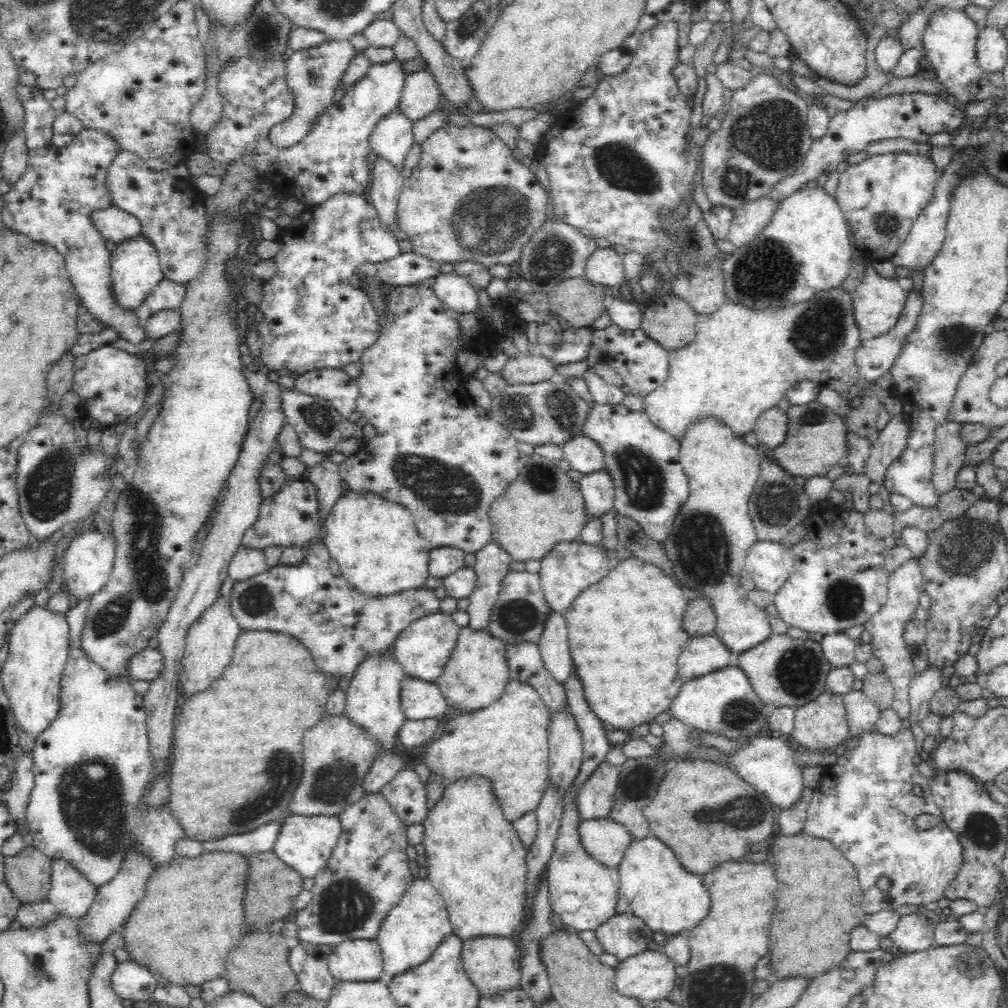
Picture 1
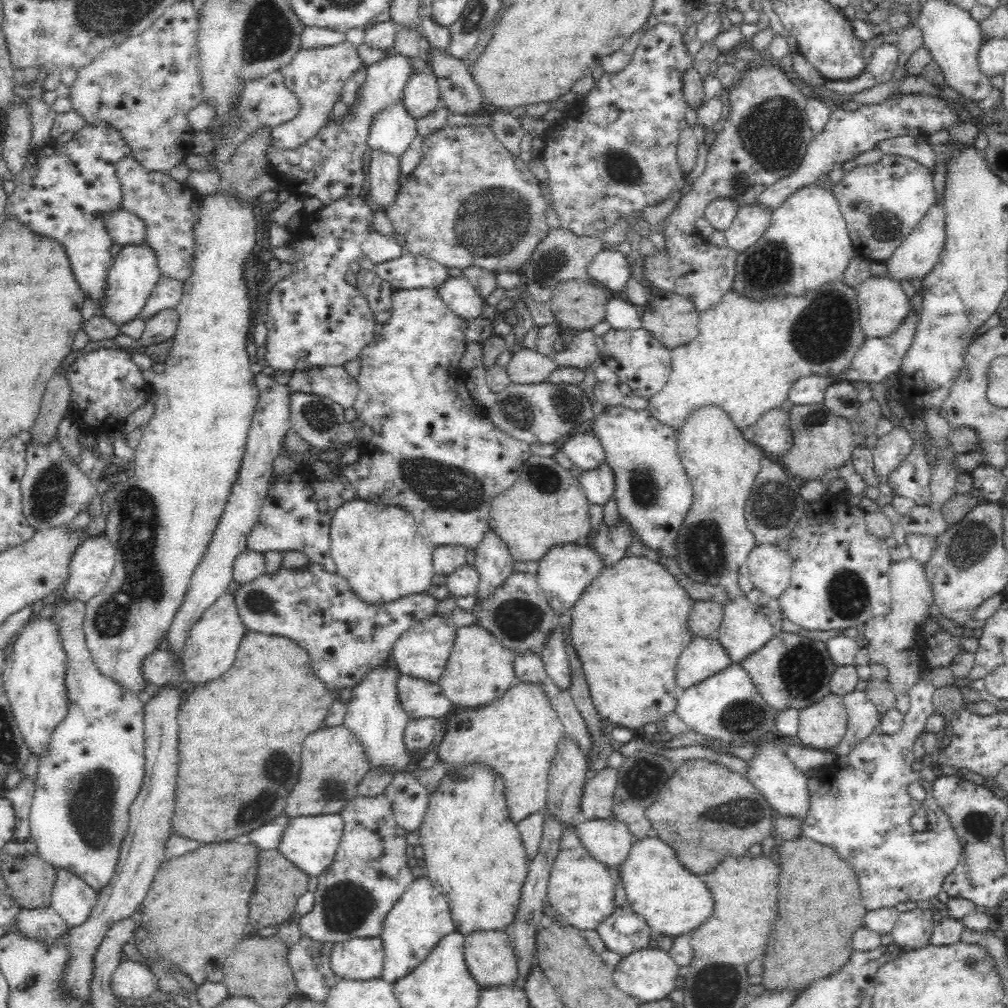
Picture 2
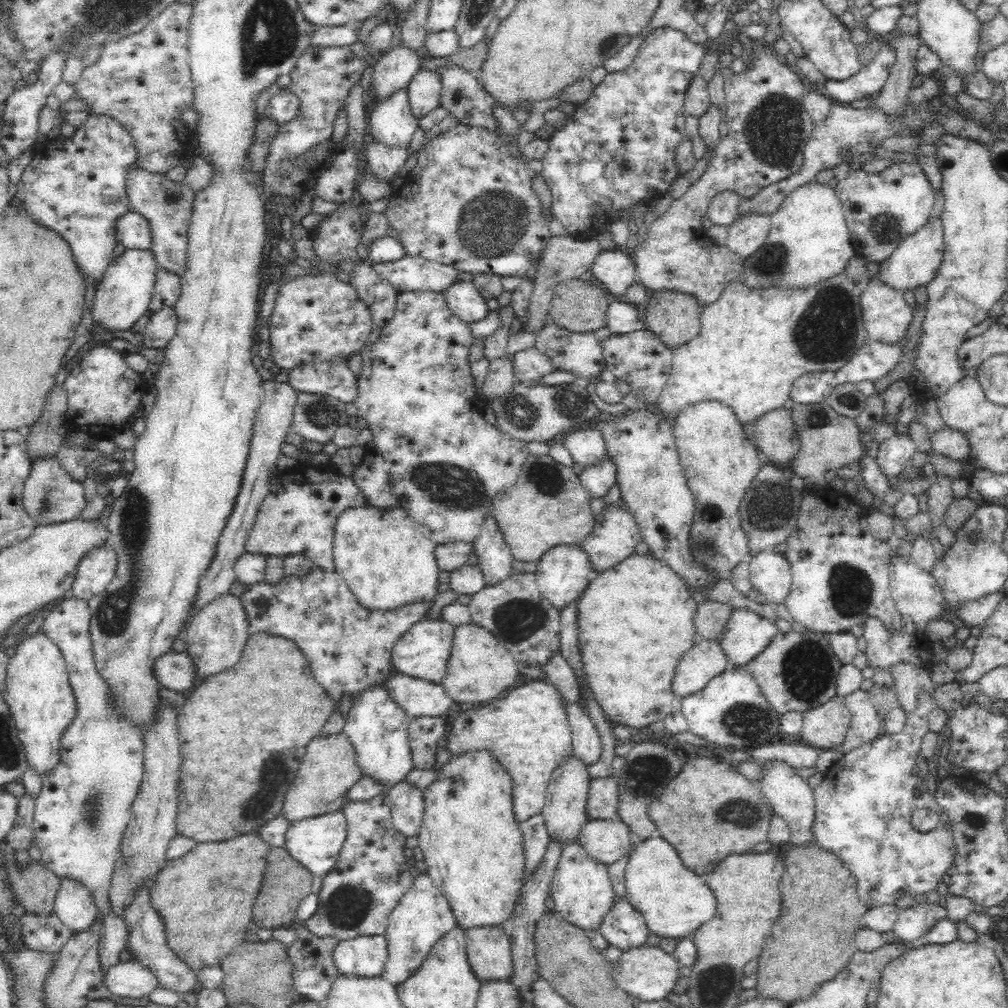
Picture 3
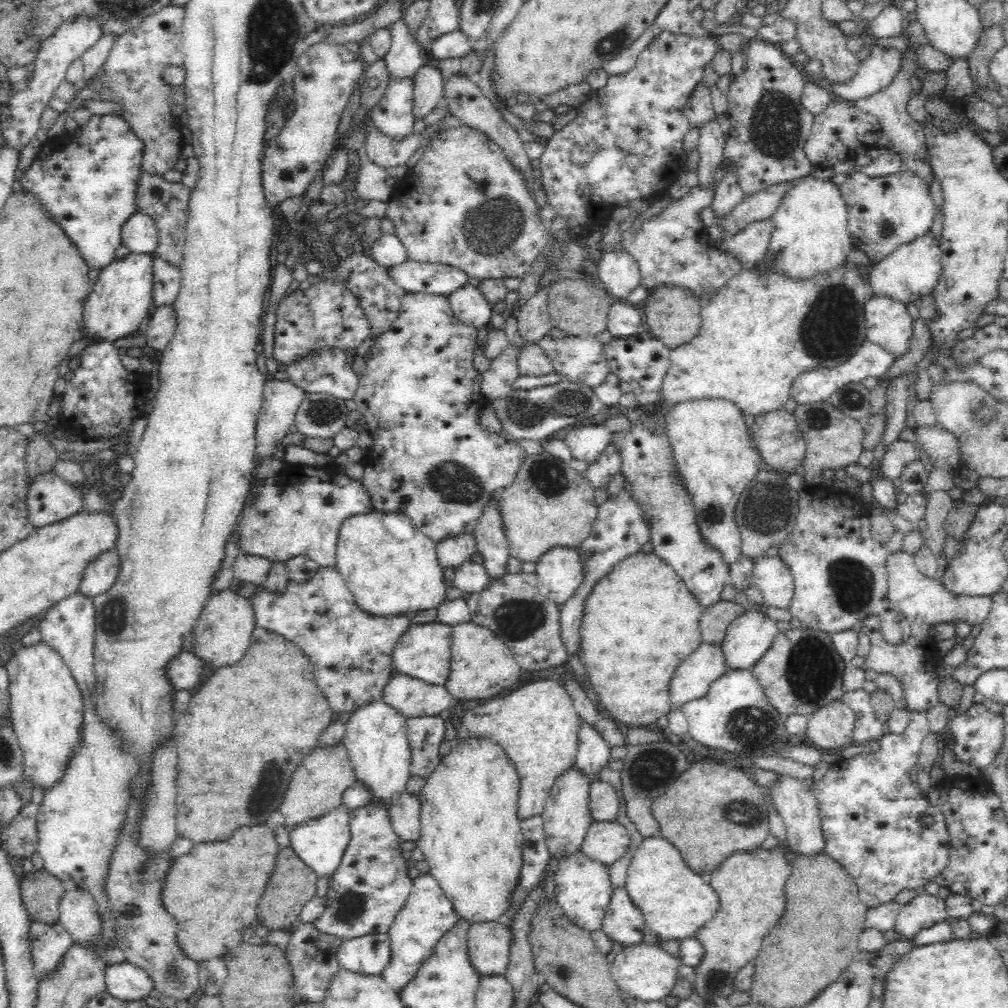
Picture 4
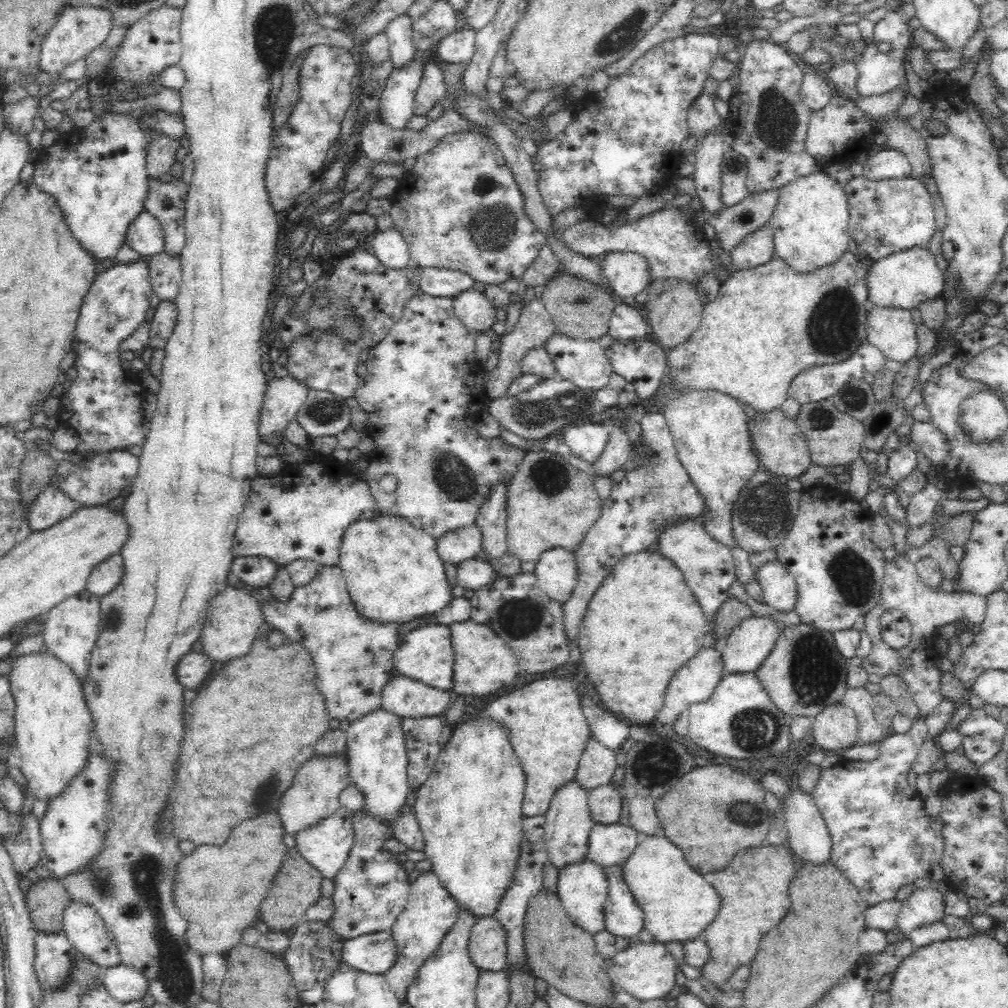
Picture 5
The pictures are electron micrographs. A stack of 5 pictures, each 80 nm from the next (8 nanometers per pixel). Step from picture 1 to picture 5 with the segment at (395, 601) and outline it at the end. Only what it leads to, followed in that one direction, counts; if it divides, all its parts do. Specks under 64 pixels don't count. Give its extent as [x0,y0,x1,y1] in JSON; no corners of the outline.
[260,565,400,723]

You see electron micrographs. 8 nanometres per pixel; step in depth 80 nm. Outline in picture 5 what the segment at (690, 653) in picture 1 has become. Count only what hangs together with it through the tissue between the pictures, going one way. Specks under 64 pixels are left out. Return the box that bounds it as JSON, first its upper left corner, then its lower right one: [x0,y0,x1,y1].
[655,643,724,725]

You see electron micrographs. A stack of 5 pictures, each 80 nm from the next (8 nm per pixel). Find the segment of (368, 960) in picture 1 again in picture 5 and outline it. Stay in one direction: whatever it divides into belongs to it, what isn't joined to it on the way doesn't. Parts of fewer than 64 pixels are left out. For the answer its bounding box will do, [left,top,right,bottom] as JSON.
[340,931,397,974]

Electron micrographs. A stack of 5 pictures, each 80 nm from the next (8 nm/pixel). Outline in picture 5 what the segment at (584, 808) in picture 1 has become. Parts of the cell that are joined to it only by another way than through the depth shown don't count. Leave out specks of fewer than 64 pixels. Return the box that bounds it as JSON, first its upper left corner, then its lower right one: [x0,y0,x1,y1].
[587,783,622,823]

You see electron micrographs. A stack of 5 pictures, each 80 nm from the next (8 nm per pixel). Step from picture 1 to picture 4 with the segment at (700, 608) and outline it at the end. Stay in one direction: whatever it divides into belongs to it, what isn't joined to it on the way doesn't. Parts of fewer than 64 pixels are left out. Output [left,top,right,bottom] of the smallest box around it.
[698,600,744,643]

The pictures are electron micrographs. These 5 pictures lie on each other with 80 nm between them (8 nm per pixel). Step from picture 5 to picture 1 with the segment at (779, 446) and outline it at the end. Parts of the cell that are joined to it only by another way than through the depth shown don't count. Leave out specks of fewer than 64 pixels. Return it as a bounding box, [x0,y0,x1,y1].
[752,407,787,449]

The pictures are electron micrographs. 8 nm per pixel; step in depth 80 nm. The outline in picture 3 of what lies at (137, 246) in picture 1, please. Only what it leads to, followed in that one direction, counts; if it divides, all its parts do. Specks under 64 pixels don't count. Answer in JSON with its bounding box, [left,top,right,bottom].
[91,248,157,330]

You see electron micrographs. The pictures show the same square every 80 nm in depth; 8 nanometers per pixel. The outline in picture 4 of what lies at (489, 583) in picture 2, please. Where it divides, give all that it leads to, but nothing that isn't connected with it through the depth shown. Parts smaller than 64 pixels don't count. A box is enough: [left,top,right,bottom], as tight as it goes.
[473,495,511,579]

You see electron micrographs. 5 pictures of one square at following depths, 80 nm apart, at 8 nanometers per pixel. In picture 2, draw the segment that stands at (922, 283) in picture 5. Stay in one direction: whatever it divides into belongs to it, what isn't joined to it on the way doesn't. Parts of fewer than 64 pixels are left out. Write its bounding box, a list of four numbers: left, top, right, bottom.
[885,198,946,283]

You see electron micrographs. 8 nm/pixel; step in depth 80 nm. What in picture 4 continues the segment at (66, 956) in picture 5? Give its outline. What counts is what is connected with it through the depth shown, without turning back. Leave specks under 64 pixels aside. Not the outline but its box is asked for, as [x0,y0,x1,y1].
[29,918,73,976]

